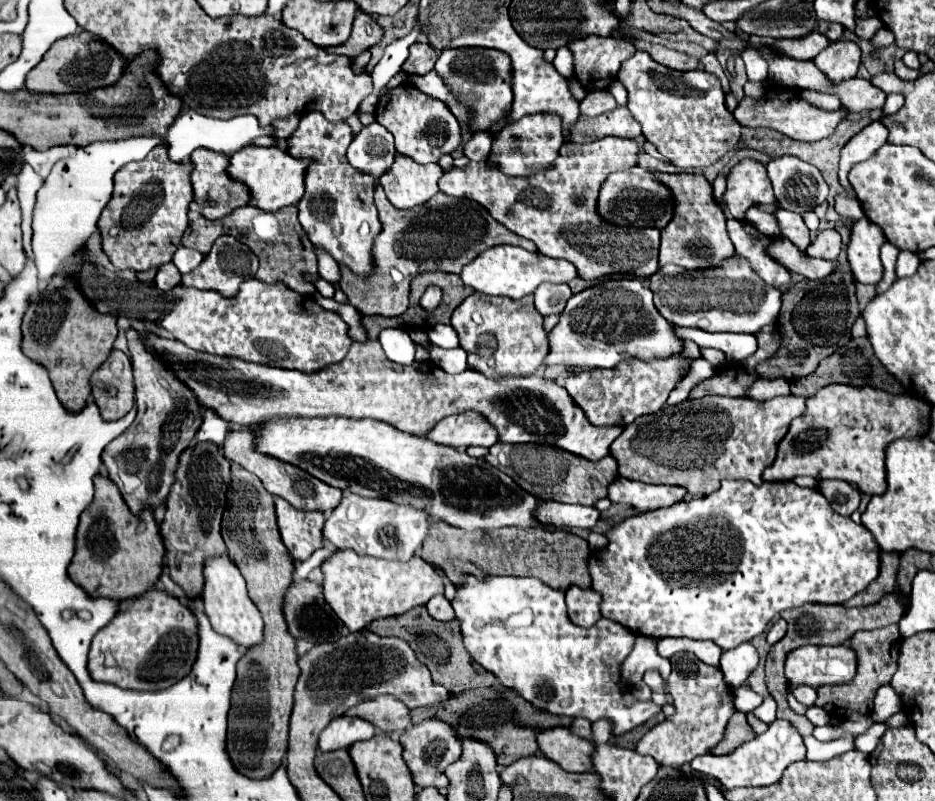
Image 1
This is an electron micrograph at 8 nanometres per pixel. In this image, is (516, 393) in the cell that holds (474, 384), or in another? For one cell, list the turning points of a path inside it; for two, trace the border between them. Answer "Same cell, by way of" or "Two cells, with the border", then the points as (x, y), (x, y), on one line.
Same cell, by way of (493, 388)

